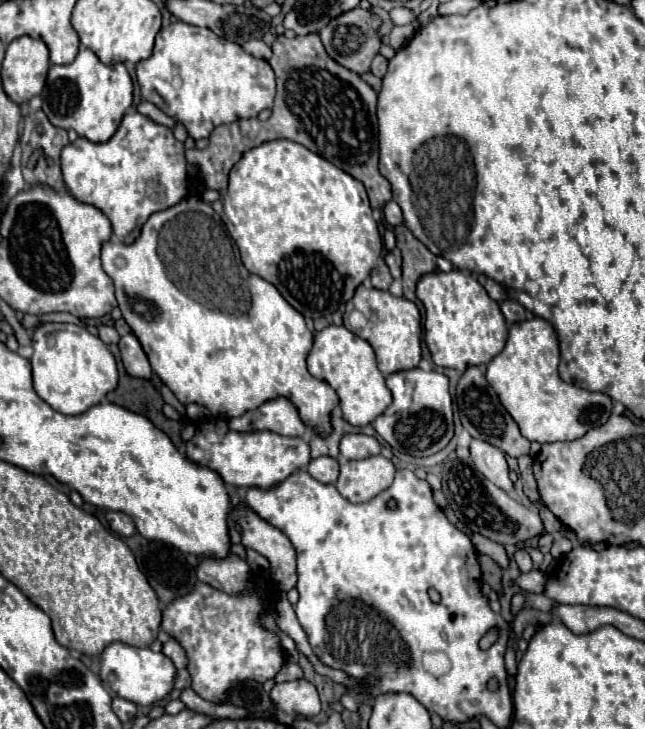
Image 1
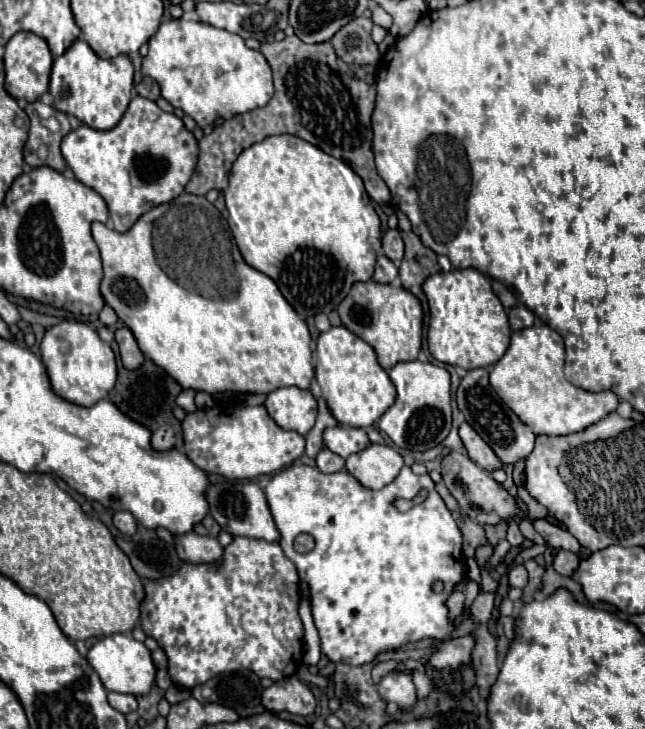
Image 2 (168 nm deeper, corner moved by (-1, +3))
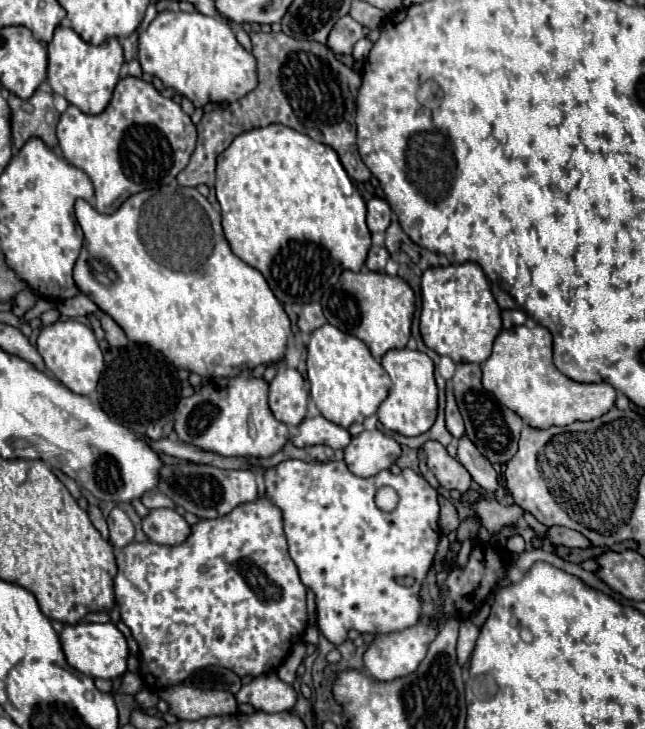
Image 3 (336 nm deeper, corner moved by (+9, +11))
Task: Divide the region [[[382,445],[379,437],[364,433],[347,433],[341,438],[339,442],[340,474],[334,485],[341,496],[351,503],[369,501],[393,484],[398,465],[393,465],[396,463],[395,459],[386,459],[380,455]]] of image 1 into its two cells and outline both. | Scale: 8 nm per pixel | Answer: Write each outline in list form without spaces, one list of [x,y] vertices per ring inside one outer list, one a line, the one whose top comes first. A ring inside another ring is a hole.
[[[347,433],[339,442],[339,459],[361,460],[372,455],[379,455],[383,443],[377,436],[364,433]]]
[[[383,455],[361,460],[340,461],[340,474],[335,487],[351,503],[369,501],[393,484],[398,465]]]

